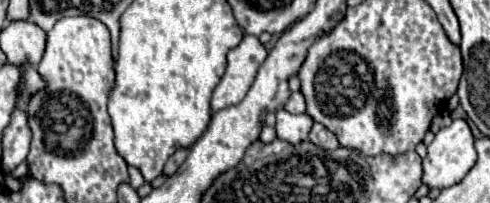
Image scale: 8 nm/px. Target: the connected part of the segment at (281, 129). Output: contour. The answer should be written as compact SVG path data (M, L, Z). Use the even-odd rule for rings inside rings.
M284 109L276 111L276 133L280 139L284 139L288 143L306 141L310 127L312 127L312 119L306 113L294 115Z

